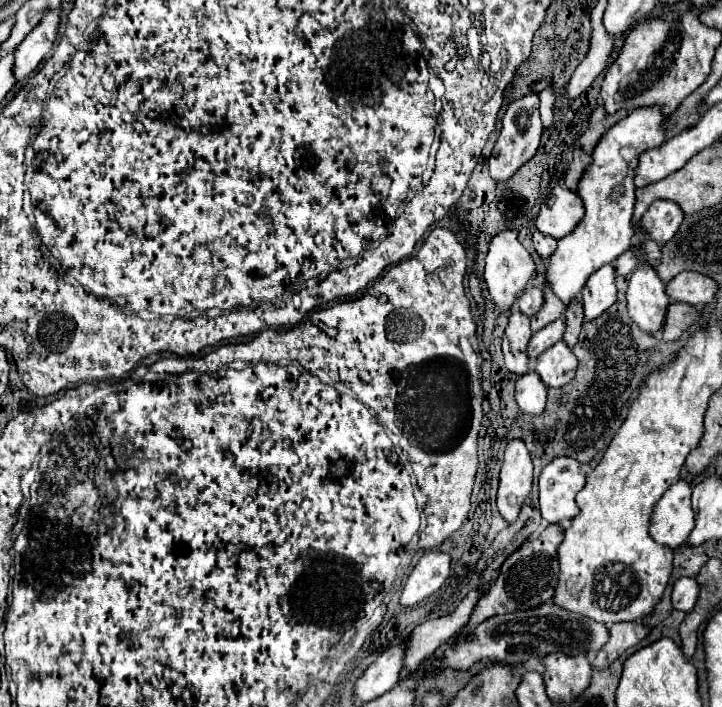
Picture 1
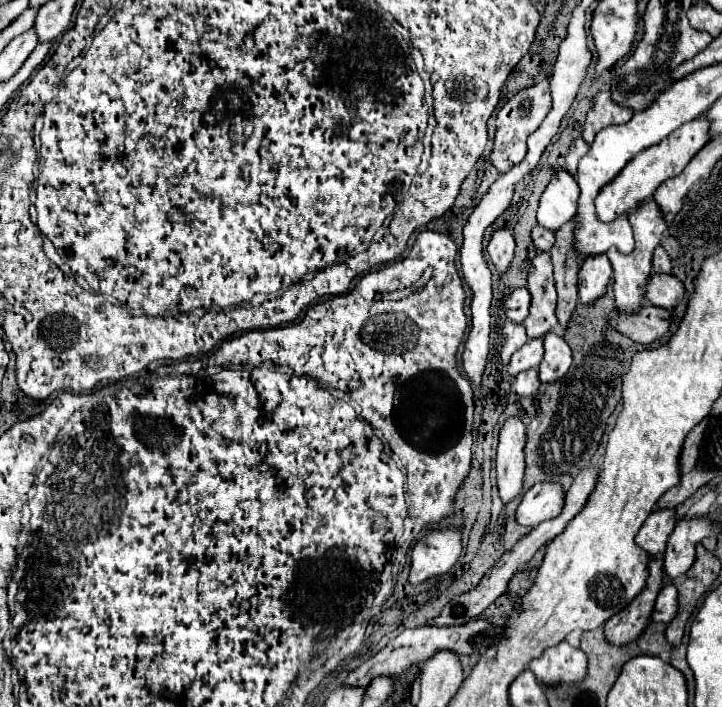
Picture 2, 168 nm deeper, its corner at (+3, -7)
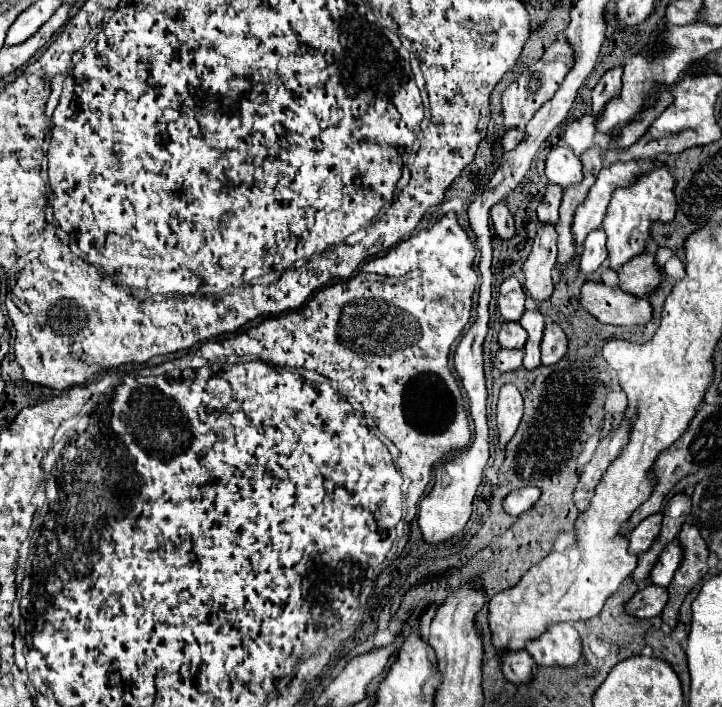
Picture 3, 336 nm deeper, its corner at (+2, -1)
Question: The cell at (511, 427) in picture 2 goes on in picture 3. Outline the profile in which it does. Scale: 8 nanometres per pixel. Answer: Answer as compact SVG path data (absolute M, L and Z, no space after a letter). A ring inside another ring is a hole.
M506 384L500 388L500 398L498 398L498 444L500 450L506 452L506 444L518 430L518 424L524 414L524 404L518 388L512 384Z

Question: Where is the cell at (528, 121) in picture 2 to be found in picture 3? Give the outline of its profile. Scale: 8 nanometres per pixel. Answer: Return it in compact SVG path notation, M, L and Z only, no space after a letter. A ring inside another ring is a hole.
M556 40L542 56L540 62L536 62L532 68L528 68L516 82L512 82L504 94L502 94L502 114L504 114L504 136L502 136L502 150L510 152L512 148L516 148L522 142L524 136L524 128L528 124L528 120L534 116L534 112L546 104L554 92L558 90L558 86L562 84L566 72L574 66L574 54L570 52L570 46L566 44L566 40Z

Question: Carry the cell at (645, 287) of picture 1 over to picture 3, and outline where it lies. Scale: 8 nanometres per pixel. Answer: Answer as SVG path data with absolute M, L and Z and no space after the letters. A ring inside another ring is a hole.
M658 168L650 174L640 176L638 182L628 190L616 190L610 200L604 224L602 224L602 228L608 236L606 248L610 254L610 258L608 258L610 268L618 270L628 260L632 260L636 254L642 254L646 250L646 242L650 238L650 228L656 222L668 224L670 220L674 220L674 212L676 212L674 178L668 168Z

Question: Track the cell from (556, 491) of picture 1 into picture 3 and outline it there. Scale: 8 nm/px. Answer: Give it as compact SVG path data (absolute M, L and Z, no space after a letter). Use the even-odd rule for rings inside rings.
M520 488L520 490L514 490L510 492L506 498L504 498L504 510L510 514L510 516L520 516L524 512L528 512L530 508L534 508L534 504L538 502L542 490L540 488Z

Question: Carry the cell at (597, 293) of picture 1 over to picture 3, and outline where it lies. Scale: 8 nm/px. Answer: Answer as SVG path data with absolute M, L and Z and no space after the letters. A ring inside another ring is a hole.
M594 230L584 240L584 250L580 254L580 272L584 272L584 274L596 272L606 258L608 258L606 234L602 230Z

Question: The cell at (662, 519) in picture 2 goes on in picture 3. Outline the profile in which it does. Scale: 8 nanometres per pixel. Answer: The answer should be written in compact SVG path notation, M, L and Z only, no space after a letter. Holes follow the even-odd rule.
M658 512L658 514L652 514L652 516L644 518L644 520L630 532L630 546L628 546L628 550L630 550L632 554L646 552L646 550L652 546L654 538L656 538L658 532L660 532L662 518L664 518L664 516L662 516L660 512Z

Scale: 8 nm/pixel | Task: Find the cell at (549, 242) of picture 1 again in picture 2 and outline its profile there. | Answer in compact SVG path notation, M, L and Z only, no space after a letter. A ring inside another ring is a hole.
M535 226L533 228L533 242L535 242L537 250L549 252L553 242L555 242L555 232L553 230L543 230L543 226Z

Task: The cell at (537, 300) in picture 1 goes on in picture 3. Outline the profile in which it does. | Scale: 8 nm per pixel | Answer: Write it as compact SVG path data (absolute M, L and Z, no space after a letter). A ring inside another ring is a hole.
M516 276L504 280L500 286L500 296L498 296L498 308L504 320L518 322L526 310L524 302L526 302L526 294L524 294L522 282Z

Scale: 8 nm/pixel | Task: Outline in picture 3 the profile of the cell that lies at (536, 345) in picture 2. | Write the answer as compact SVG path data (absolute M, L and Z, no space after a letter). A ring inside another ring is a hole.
M498 350L498 354L492 358L494 368L500 372L514 372L516 368L522 366L524 350Z

